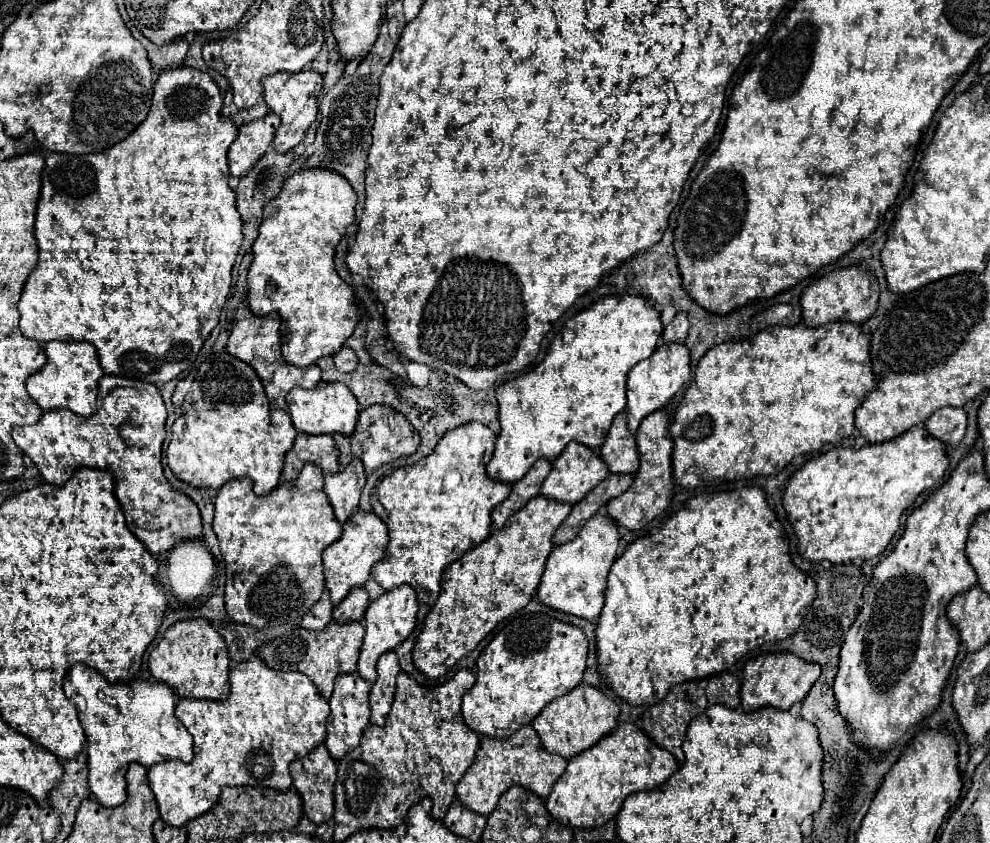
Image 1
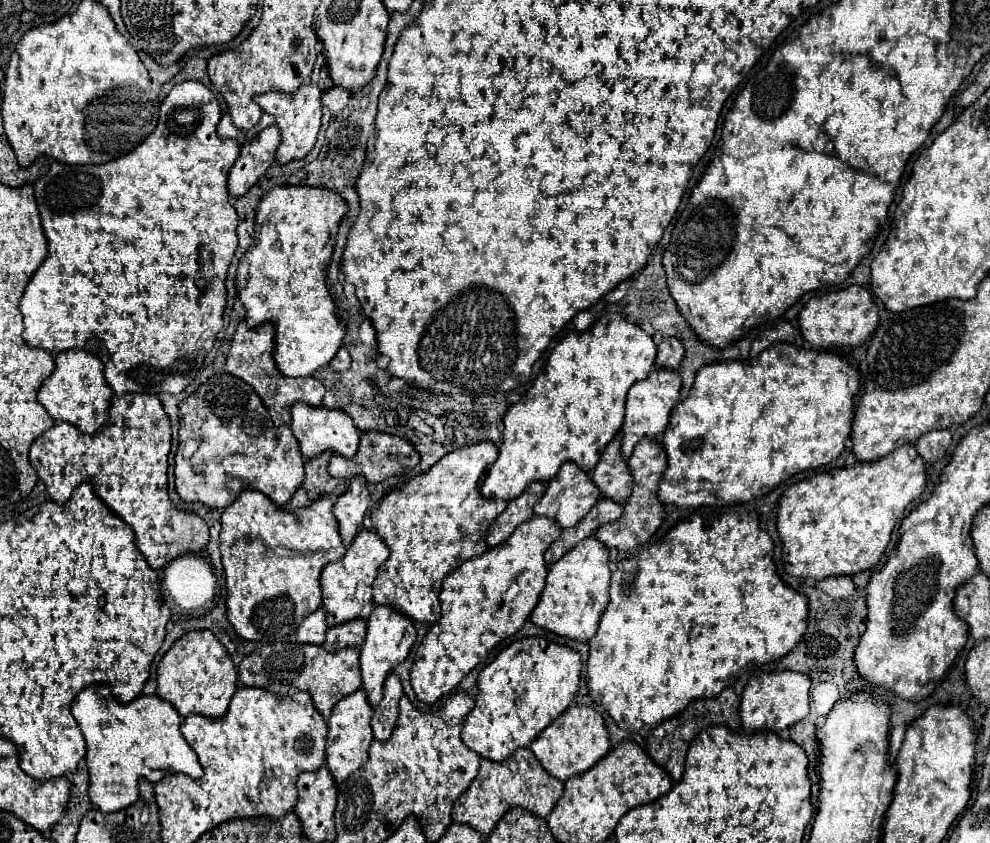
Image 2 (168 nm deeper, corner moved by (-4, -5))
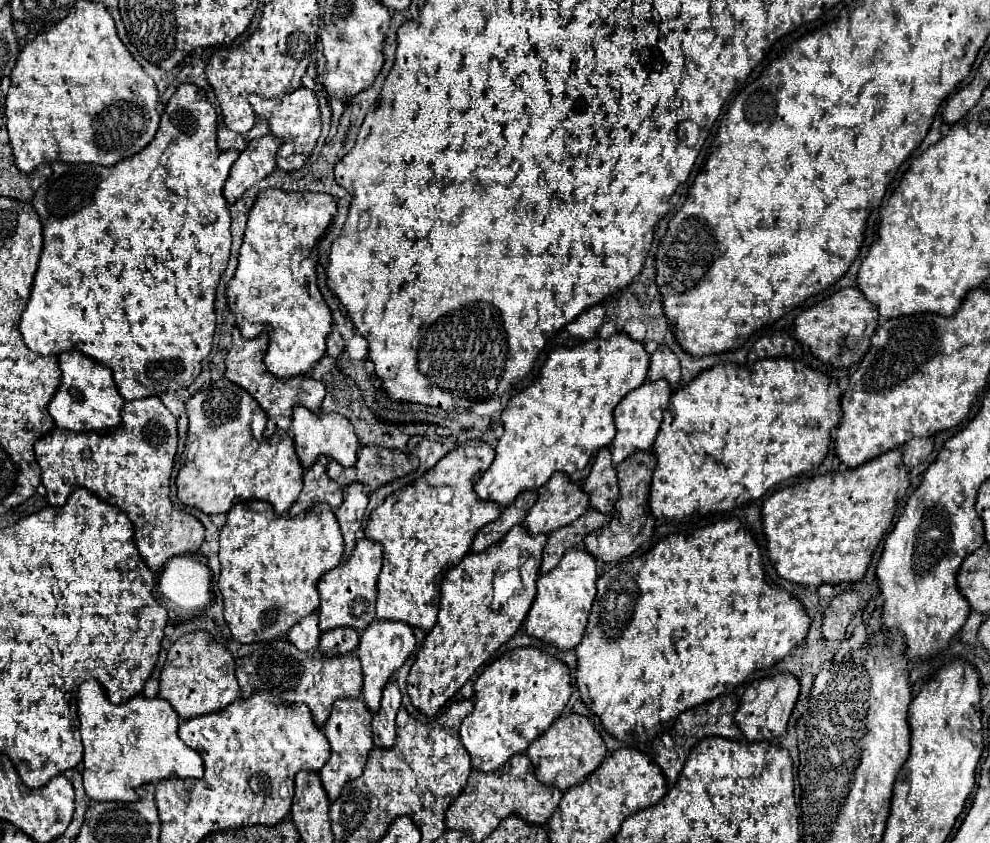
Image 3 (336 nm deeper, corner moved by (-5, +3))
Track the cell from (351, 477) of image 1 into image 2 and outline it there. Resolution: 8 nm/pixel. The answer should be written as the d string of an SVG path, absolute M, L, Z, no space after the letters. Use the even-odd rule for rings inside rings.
M363 476L351 478L347 490L337 496L333 514L339 522L339 534L341 534L341 540L345 542L345 546L349 546L353 542L355 534L361 530L365 510L369 508L369 500L371 500L371 496L369 496L369 488L367 488L367 482Z

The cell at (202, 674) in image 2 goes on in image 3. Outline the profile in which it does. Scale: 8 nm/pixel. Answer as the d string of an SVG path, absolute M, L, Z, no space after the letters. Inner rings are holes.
M192 632L182 638L178 638L166 658L166 664L162 668L160 676L160 698L168 700L176 714L182 720L190 720L194 716L218 712L238 700L240 686L234 676L234 658L232 654L208 632Z

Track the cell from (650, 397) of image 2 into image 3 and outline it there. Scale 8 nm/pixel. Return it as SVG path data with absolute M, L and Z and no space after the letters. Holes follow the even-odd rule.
M656 380L656 382L644 382L640 388L632 390L614 410L614 420L616 420L616 436L612 440L612 464L618 466L624 462L628 456L632 456L638 450L650 450L654 444L654 438L658 434L658 428L662 424L662 414L668 408L670 400L670 386L666 380Z

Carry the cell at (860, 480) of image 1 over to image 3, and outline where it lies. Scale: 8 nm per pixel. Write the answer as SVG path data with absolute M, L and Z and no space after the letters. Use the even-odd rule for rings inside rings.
M892 450L882 456L876 456L874 460L858 468L828 472L824 476L816 476L804 480L802 484L786 486L774 492L762 504L762 524L768 542L768 558L776 574L794 584L812 588L818 588L820 584L836 586L842 582L860 582L866 576L878 542L888 532L898 504L906 496L908 486L910 478L906 468L902 466L900 450Z

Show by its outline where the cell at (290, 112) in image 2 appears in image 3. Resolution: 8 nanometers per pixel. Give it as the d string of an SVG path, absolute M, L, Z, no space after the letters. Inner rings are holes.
M298 88L292 94L286 94L282 98L272 98L272 100L264 100L256 94L250 94L248 102L252 104L254 114L260 120L266 120L270 124L270 134L282 140L282 146L276 154L278 168L284 172L294 172L294 170L302 168L308 162L308 158L312 156L316 140L318 140L320 130L322 130L320 106L318 106L316 94L308 88Z

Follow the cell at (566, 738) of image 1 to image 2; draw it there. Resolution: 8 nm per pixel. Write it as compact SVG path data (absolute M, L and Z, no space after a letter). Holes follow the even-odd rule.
M571 706L561 716L557 716L557 720L553 720L551 726L547 726L537 736L537 740L531 742L529 748L533 750L537 760L543 762L549 774L565 782L567 778L585 772L593 764L597 764L611 750L611 742L609 742L609 730L605 726L605 720L597 710L589 706Z

